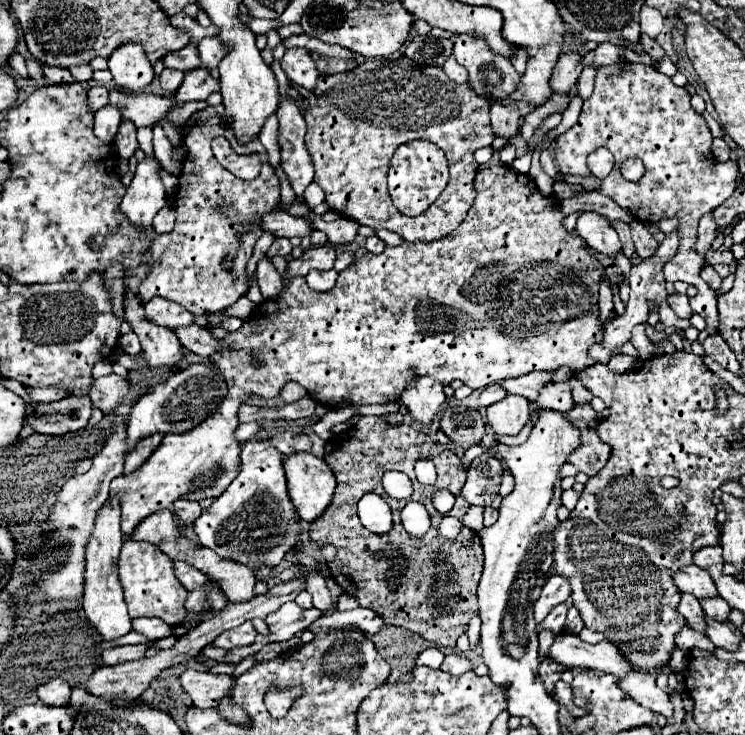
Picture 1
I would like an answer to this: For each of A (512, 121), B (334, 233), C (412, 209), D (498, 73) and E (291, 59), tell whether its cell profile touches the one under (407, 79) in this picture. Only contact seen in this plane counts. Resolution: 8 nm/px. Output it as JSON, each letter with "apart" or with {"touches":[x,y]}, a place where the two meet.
{"A":{"touches":[489,121]},"B":{"touches":[350,217]},"C":{"touches":[440,192]},"D":{"touches":[475,93]},"E":{"touches":[315,84]}}

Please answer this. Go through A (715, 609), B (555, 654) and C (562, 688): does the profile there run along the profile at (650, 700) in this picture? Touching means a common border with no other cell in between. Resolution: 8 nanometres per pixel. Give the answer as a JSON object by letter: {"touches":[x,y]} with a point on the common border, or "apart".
{"A":"apart","B":{"touches":[625,673]},"C":"apart"}

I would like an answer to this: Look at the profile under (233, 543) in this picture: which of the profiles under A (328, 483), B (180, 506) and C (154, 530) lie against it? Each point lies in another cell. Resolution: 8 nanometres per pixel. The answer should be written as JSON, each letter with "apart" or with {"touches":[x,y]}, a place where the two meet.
{"A":{"touches":[287,493]},"B":{"touches":[196,518]},"C":{"touches":[225,558]}}

